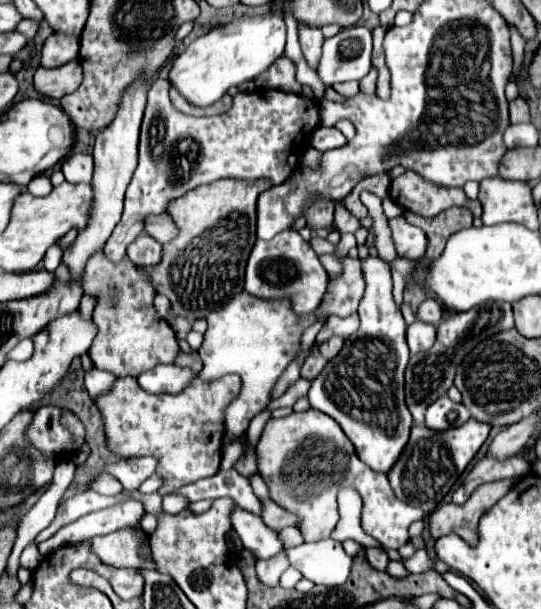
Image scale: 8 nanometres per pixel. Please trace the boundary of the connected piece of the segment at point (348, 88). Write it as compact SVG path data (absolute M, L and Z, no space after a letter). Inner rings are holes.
M351 80L351 82L341 82L341 84L333 84L333 88L339 92L339 94L345 94L345 96L355 96L359 92L359 82L357 80Z

